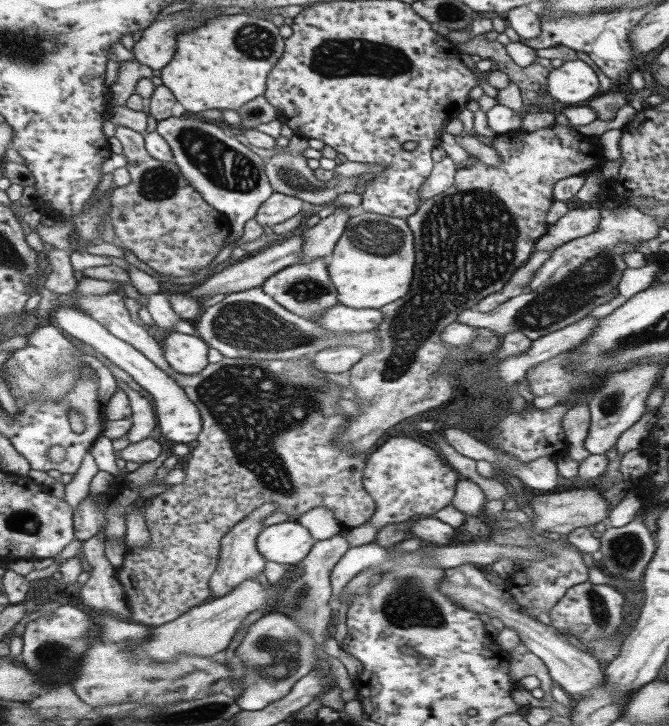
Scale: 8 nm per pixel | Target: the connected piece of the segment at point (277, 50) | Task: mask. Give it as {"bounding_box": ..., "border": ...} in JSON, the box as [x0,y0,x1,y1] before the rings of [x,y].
{"bounding_box":[161,13,285,114],"border":[[[242,13],[206,20],[198,28],[194,28],[194,32],[178,34],[176,42],[174,56],[161,68],[161,79],[185,110],[194,114],[216,108],[238,110],[246,102],[265,94],[268,74],[285,50],[285,38],[280,35],[279,28],[270,19],[264,20]]]}

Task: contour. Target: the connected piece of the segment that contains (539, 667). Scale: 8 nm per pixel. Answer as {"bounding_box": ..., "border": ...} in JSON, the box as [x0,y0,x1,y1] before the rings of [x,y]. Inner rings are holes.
{"bounding_box":[509,642,555,710],"border":[[[520,642],[518,648],[510,654],[509,660],[511,682],[517,684],[522,677],[526,676],[535,676],[540,679],[541,688],[544,691],[544,697],[540,700],[543,706],[540,708],[552,710],[552,708],[548,706],[548,703],[555,701],[551,693],[553,681],[549,676],[547,667],[537,658],[536,654],[532,654],[532,652],[528,650],[528,646]]]}

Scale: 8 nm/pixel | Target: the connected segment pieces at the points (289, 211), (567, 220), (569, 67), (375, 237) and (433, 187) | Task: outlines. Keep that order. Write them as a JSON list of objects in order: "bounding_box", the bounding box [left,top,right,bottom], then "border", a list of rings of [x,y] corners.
[{"bounding_box":[256,192,305,227],"border":[[[274,192],[266,200],[256,214],[256,222],[259,227],[273,227],[296,216],[302,211],[305,202],[298,198],[290,197],[278,192]]]},{"bounding_box":[535,208,600,253],"border":[[[578,208],[569,210],[558,222],[547,226],[545,236],[536,241],[535,251],[550,253],[575,238],[590,234],[598,227],[600,218],[598,208],[589,208],[586,211]]]},{"bounding_box":[548,59,600,106],"border":[[[577,59],[564,61],[548,75],[548,94],[562,106],[580,106],[598,95],[600,86],[593,68]]]},{"bounding_box":[326,211,414,310],"border":[[[358,211],[348,220],[326,266],[338,290],[338,303],[350,308],[378,310],[408,294],[414,262],[414,236],[406,219]]]},{"bounding_box":[417,154,458,203],"border":[[[446,154],[446,156],[433,165],[432,172],[426,182],[420,186],[417,198],[420,203],[425,203],[430,198],[449,190],[454,185],[455,174],[458,166]]]}]

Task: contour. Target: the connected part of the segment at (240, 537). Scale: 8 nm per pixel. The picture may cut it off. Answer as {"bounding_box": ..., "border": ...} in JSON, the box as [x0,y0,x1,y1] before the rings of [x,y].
{"bounding_box":[208,502,279,601],"border":[[[264,502],[260,508],[256,508],[254,512],[248,514],[244,520],[238,521],[232,529],[222,537],[218,566],[214,573],[212,573],[212,577],[210,577],[210,598],[208,601],[222,598],[222,596],[238,586],[240,582],[244,580],[254,580],[254,578],[265,569],[267,560],[258,552],[256,539],[258,539],[260,531],[264,529],[264,518],[270,516],[277,510],[279,510],[278,504],[274,504],[274,502]]]}

